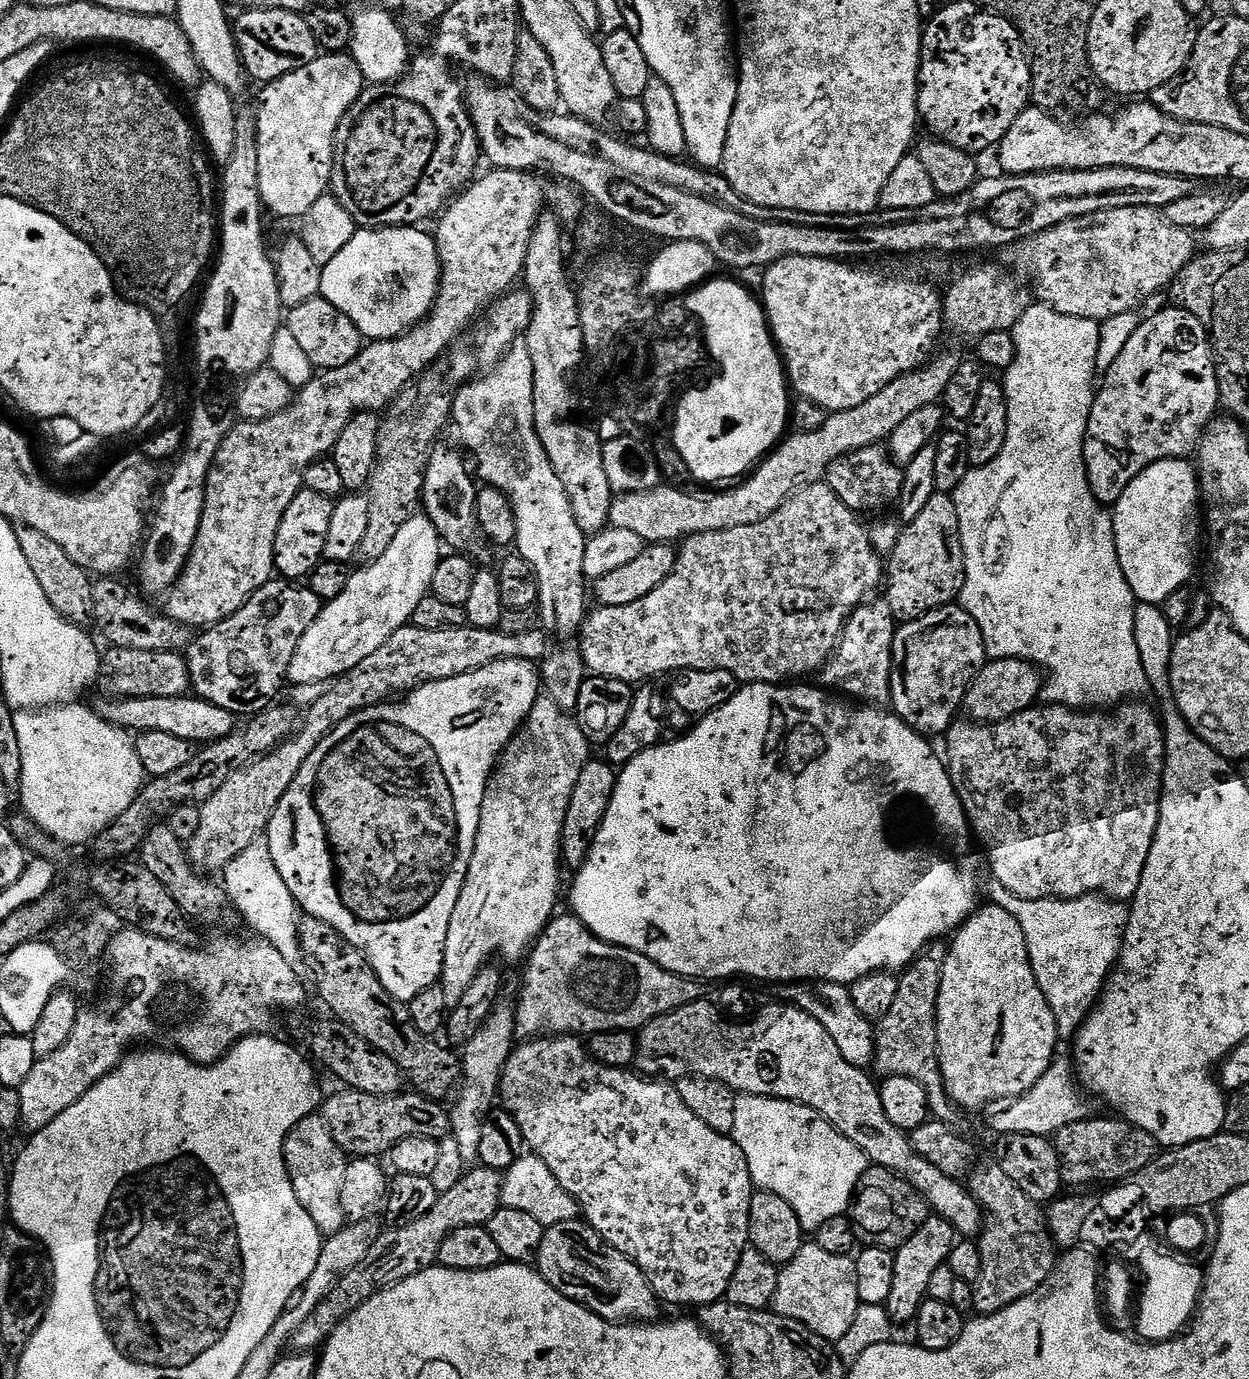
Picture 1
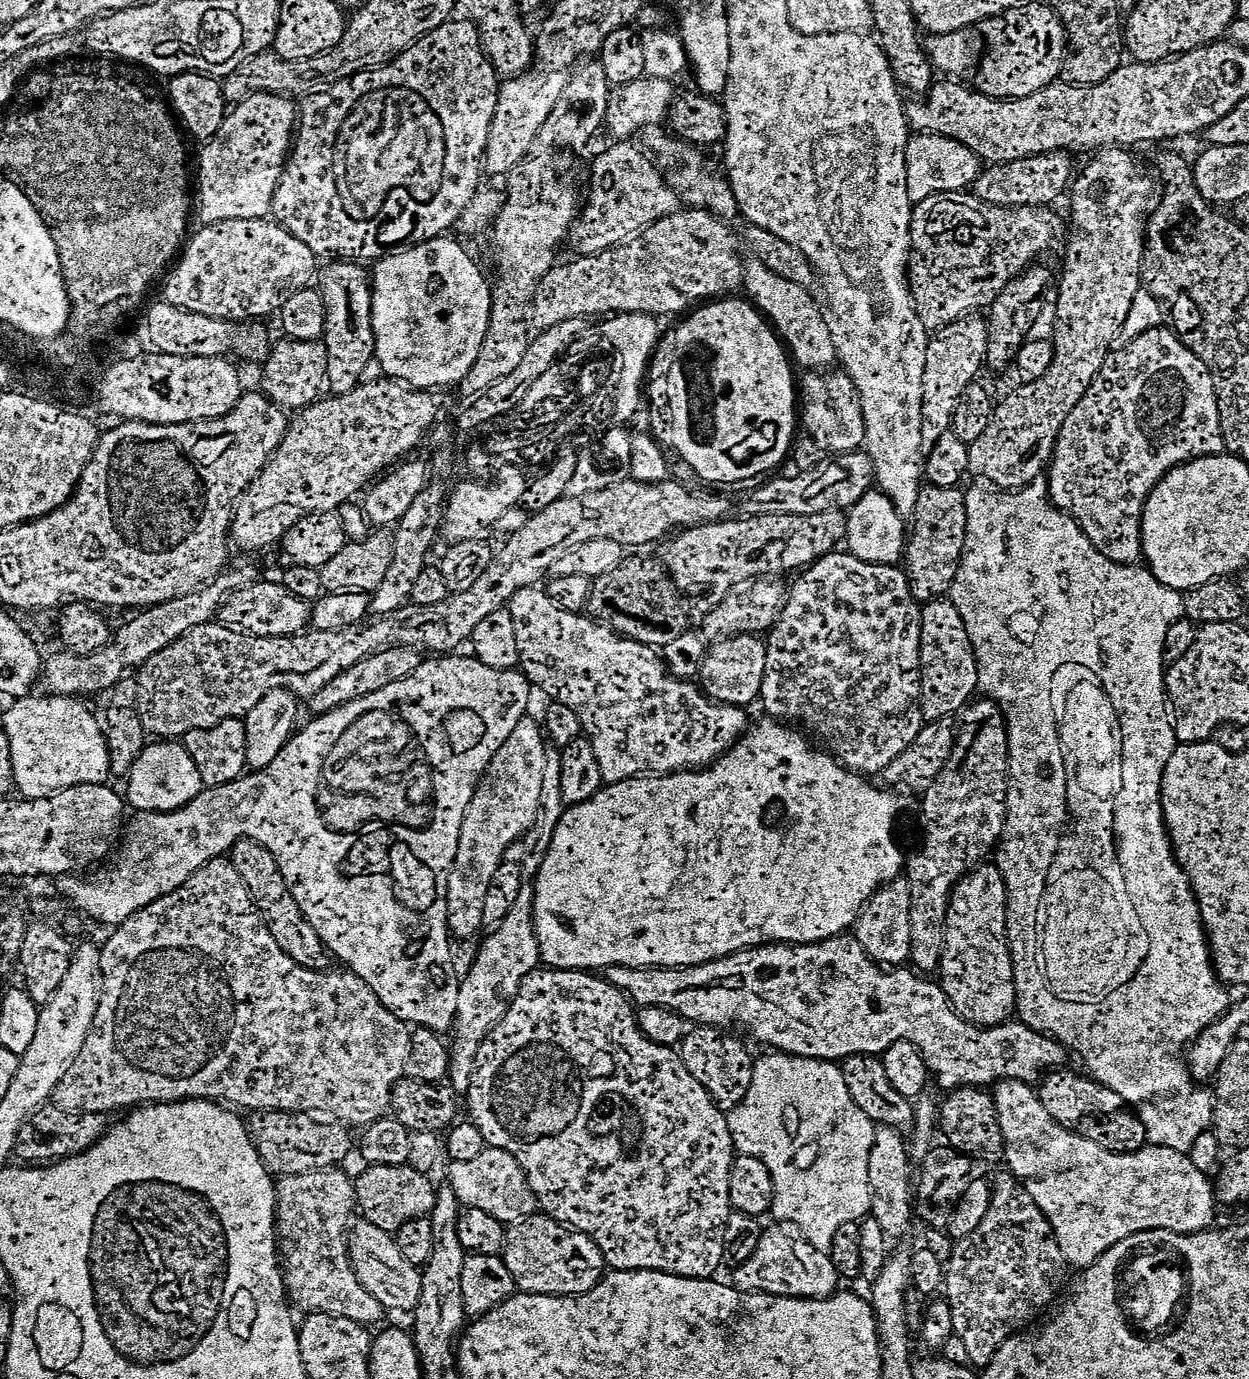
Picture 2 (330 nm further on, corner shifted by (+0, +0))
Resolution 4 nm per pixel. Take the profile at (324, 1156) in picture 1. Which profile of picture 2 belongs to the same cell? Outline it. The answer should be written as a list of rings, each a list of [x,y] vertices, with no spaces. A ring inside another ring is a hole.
[[[367,1222],[358,1224],[348,1237],[348,1253],[362,1286],[366,1286],[366,1290],[370,1290],[370,1294],[374,1294],[374,1298],[378,1298],[389,1313],[411,1313],[422,1297],[421,1269],[410,1266],[402,1250],[398,1250],[393,1233],[378,1230],[378,1226]]]

